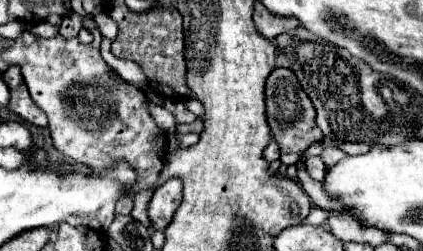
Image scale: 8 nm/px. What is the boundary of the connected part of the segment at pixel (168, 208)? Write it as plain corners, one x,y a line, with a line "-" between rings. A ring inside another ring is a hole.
179,177
167,179
161,187
155,189
149,201
149,217
151,217
153,229
163,231
171,223
175,211
181,205
181,199
183,199
183,185

